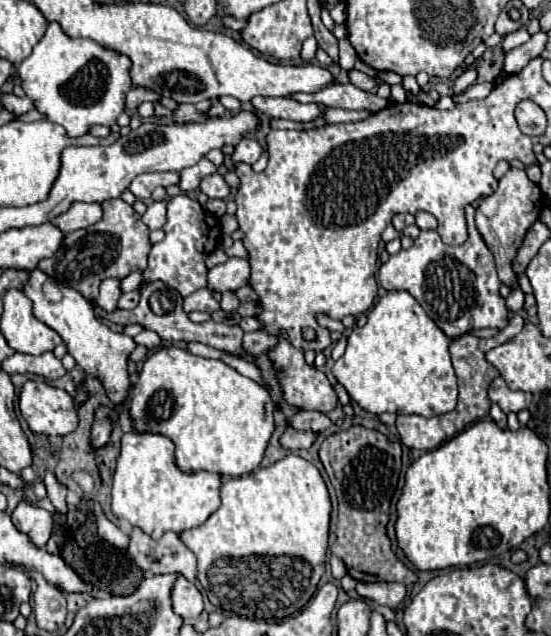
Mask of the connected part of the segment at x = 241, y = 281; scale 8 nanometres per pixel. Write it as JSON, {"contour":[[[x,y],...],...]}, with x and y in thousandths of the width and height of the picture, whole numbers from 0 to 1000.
{"contour":[[[417,406],[407,415],[388,418],[377,428],[377,456],[381,459],[425,459],[446,450],[454,440],[454,415],[439,406]]]}

